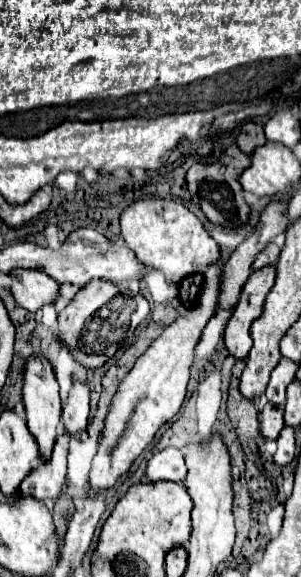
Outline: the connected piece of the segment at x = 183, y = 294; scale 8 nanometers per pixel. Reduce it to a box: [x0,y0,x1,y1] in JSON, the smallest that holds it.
[178,274,204,309]

